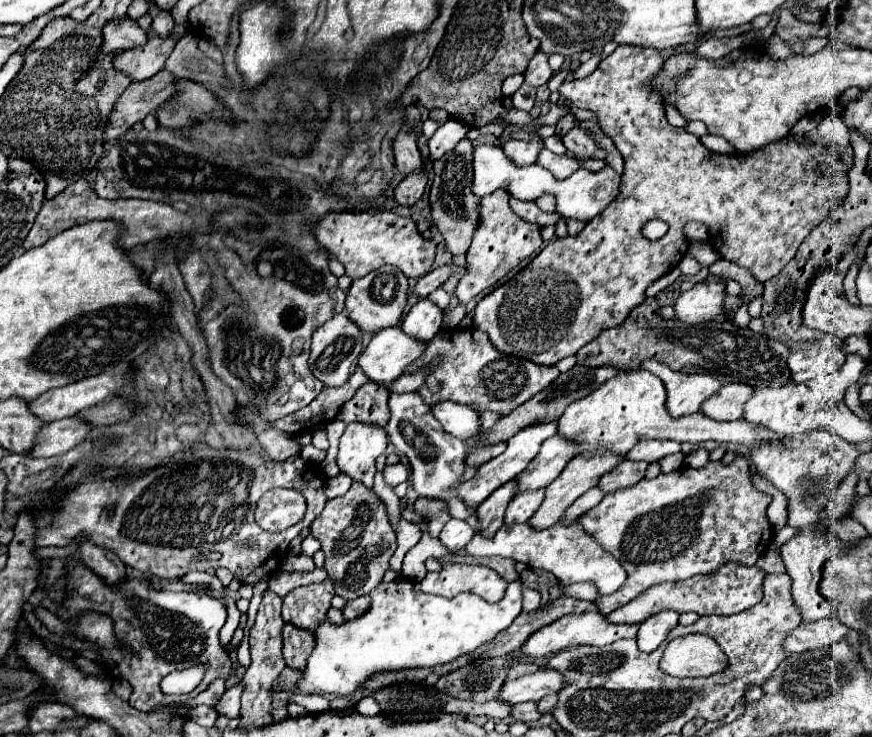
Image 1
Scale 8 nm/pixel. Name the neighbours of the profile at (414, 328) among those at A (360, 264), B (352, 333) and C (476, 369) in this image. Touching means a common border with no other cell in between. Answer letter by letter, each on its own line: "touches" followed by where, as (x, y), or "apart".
A: apart
B: apart
C: touches (433, 338)

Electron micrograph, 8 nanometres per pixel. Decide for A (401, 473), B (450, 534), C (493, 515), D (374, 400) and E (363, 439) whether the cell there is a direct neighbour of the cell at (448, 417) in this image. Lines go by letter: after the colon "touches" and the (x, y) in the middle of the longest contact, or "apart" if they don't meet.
A: apart
B: apart
C: apart
D: apart
E: apart

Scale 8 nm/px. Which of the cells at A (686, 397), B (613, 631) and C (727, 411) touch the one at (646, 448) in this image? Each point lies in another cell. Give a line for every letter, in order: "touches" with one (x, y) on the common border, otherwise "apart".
A: apart
B: apart
C: apart

